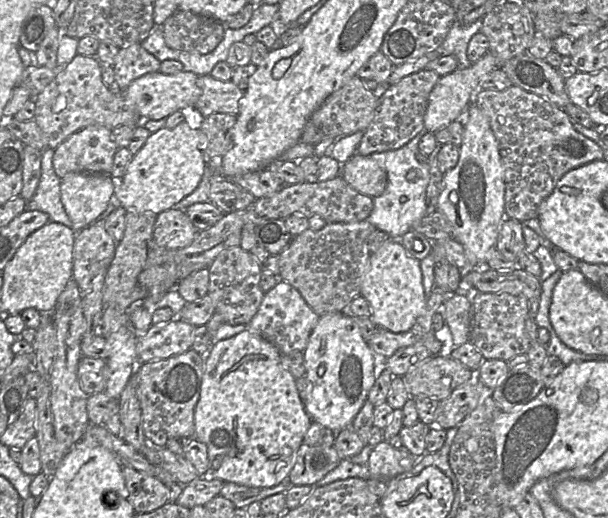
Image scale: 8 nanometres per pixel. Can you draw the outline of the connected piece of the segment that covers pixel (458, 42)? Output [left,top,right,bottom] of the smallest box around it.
[436,19,482,69]

